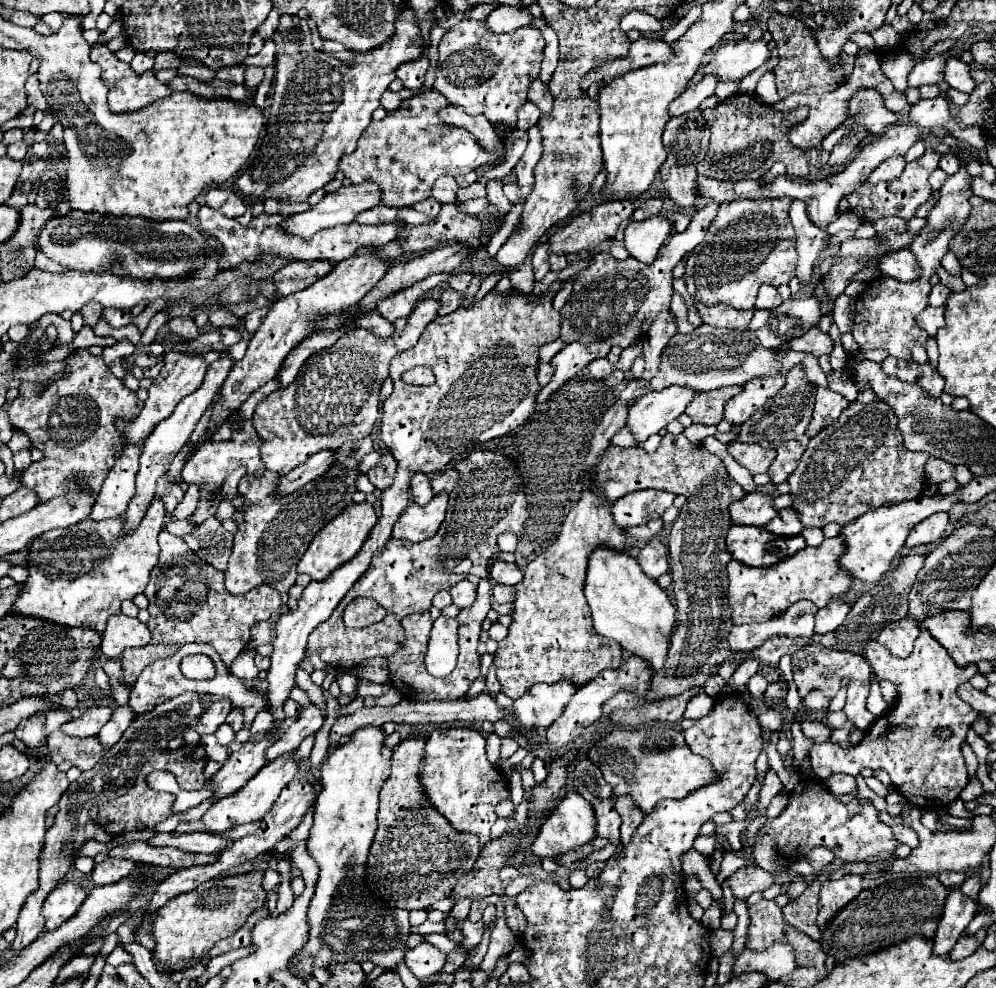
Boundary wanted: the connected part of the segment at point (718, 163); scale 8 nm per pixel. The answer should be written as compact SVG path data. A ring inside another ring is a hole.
M741 94L729 98L715 108L703 110L703 118L711 130L711 142L707 158L697 166L697 172L715 180L757 180L775 162L787 166L789 178L807 178L809 164L803 150L795 148L785 134L785 120L781 114L765 108L765 104L755 94Z

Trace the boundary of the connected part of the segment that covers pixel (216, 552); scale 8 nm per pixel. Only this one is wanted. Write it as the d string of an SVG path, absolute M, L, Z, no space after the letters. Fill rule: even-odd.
M211 516L203 524L193 530L193 534L187 534L183 538L193 552L217 570L227 570L227 560L231 556L231 546L233 546L233 534L229 534L223 524Z

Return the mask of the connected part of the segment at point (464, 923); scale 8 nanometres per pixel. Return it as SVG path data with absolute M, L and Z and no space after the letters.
M465 918L465 920L457 920L457 922L455 922L455 928L465 934L465 942L461 944L463 948L473 948L473 946L477 946L477 944L481 942L483 932L485 932L483 920L479 920L479 922L471 922L471 920L467 920L467 918Z

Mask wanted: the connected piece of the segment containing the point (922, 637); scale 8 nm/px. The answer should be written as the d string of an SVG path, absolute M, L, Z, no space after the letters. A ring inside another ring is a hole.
M927 630L919 632L915 648L905 660L891 658L876 640L867 643L865 658L879 680L891 680L897 686L897 700L871 724L871 728L867 728L859 744L849 748L833 742L813 744L809 752L813 774L825 780L835 772L857 776L863 768L885 770L891 776L893 786L913 806L925 810L947 806L959 798L959 792L969 780L961 746L973 720L979 718L979 712L957 696L957 686L969 682L969 678L977 674L977 666L959 668L953 658L949 658L949 652ZM937 726L951 728L951 738L931 740L929 734Z

